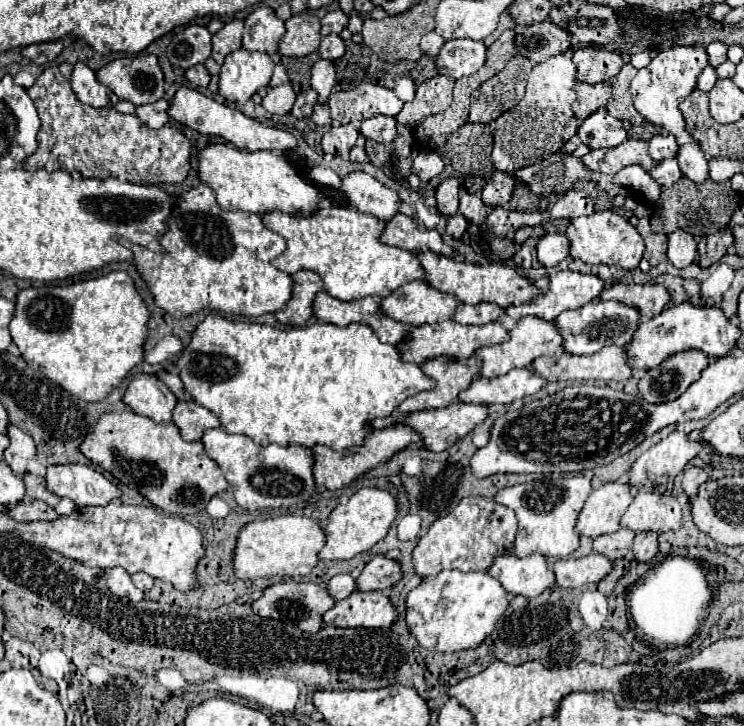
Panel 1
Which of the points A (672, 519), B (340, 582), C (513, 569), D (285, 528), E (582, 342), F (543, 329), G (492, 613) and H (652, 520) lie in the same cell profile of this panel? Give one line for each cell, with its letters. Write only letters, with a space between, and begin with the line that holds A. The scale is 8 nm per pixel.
A H
B
C
D
E
F
G

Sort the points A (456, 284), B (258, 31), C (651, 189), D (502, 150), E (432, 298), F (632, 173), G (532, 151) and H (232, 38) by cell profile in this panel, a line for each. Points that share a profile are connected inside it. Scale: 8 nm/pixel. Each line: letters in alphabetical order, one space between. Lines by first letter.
A
B
C F
D G
E
H

